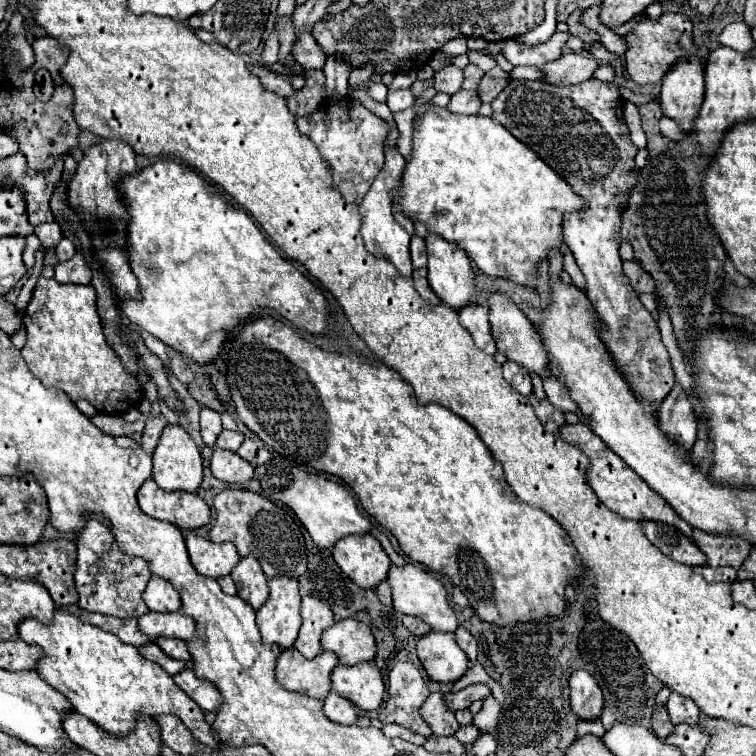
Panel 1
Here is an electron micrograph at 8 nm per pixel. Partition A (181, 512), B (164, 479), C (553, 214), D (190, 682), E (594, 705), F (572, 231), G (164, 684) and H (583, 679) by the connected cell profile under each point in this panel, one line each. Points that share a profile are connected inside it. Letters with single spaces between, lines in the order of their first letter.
A
B
C
D
E H
F
G

